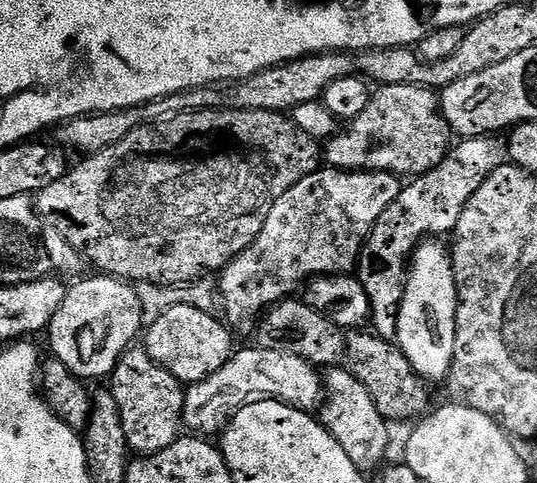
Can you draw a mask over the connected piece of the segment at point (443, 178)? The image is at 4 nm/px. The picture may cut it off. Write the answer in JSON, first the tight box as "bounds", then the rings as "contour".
{"bounds":[356,137,504,339],"contour":[[[501,137],[461,139],[439,166],[433,166],[428,173],[410,180],[414,182],[407,181],[396,200],[384,208],[358,253],[356,267],[356,277],[360,284],[364,284],[364,292],[368,294],[373,333],[381,338],[397,339],[398,308],[402,303],[408,263],[415,247],[426,235],[446,236],[453,232],[460,220],[460,212],[474,190],[495,166],[503,165],[503,162],[504,142]]]}

